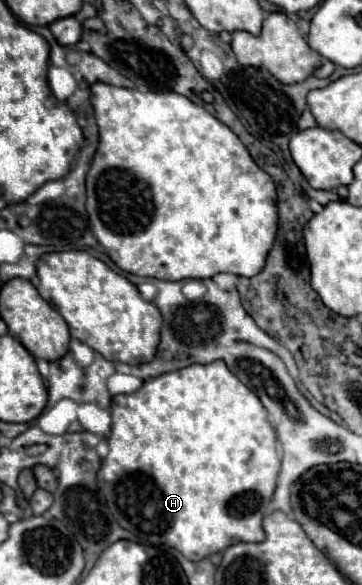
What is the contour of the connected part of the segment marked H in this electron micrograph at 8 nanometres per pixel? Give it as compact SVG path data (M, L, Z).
M214 361L208 365L188 365L180 371L164 373L160 377L146 379L144 385L130 393L130 395L114 395L112 397L112 433L108 437L108 455L102 459L102 465L98 469L98 487L106 497L106 505L118 525L132 535L138 537L138 541L148 543L148 545L168 545L178 549L186 559L190 561L200 561L212 553L218 553L226 549L228 545L240 543L240 541L252 541L258 543L264 539L262 531L262 517L270 505L270 499L276 489L276 479L280 471L280 453L278 453L278 441L274 435L274 429L268 421L268 411L262 407L260 399L244 385L238 381L238 377L226 367L222 361Z

